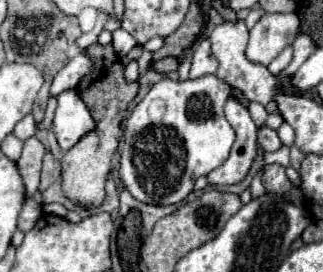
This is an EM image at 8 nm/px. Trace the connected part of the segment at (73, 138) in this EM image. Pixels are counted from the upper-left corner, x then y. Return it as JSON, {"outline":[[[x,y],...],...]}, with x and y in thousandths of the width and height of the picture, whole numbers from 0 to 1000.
{"outline":[[[235,327],[180,349],[180,393],[161,474],[192,555],[223,548],[266,489],[297,474],[297,445]]]}

